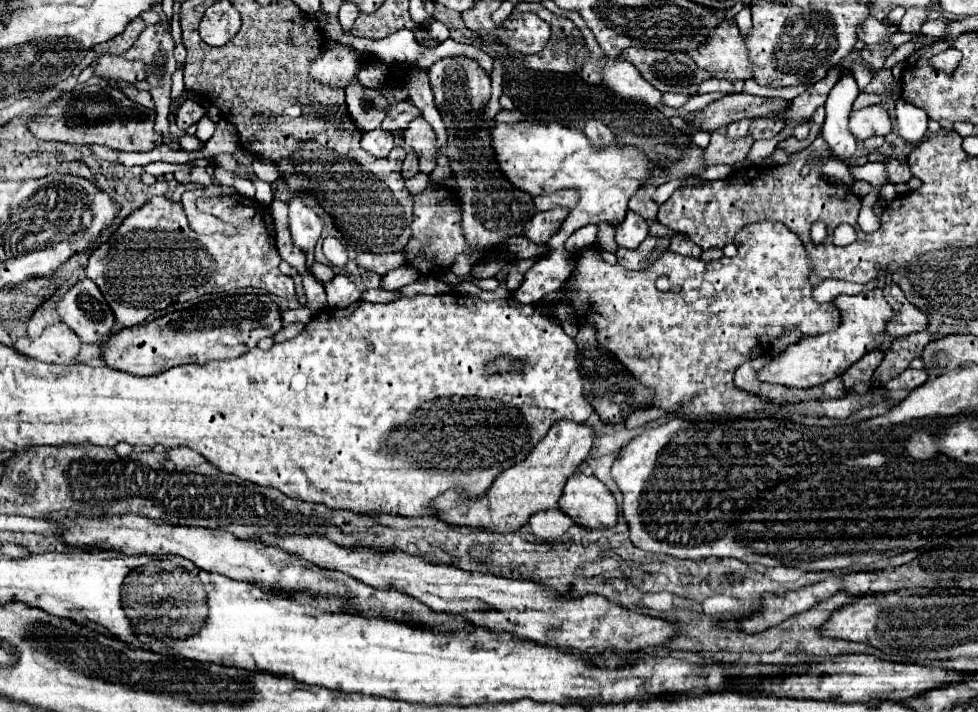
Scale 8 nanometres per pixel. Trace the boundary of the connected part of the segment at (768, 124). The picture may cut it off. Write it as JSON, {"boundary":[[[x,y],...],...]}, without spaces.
{"boundary":[[[755,118],[751,120],[749,126],[749,136],[753,140],[765,140],[765,138],[775,138],[783,130],[783,122],[775,118]]]}

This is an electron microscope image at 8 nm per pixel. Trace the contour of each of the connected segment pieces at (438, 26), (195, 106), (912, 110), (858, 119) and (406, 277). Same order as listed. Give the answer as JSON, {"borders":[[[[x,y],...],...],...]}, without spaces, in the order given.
{"borders":[[[[433,20],[427,30],[429,30],[431,38],[435,38],[435,40],[439,40],[439,42],[443,42],[443,40],[449,38],[449,28],[447,28],[445,24],[441,24],[439,20]]],[[[185,100],[175,114],[175,122],[181,130],[187,130],[191,124],[199,122],[205,116],[205,108],[195,100]]],[[[899,98],[897,106],[895,106],[895,116],[897,116],[895,118],[895,132],[903,140],[917,144],[925,138],[929,118],[921,108],[917,108],[917,106],[909,104],[907,100]]],[[[867,106],[851,114],[849,130],[855,138],[867,140],[871,136],[887,136],[893,132],[893,122],[883,106]]],[[[401,266],[401,268],[395,268],[395,270],[391,270],[389,274],[385,274],[381,278],[381,288],[395,292],[395,290],[399,290],[399,288],[415,282],[417,278],[419,278],[419,272],[415,268]]]]}

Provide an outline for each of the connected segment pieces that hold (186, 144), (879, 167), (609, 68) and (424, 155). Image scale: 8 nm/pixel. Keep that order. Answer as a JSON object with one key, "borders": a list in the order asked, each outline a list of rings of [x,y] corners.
{"borders":[[[[185,133],[180,137],[180,146],[187,152],[197,152],[205,146],[205,142],[201,142],[195,135]]],[[[867,162],[863,166],[857,166],[857,168],[851,168],[849,170],[851,176],[855,180],[865,180],[869,184],[873,184],[877,188],[877,194],[881,194],[881,186],[885,186],[889,182],[889,174],[887,174],[887,168],[885,164],[881,162]]],[[[607,58],[607,66],[605,66],[603,74],[605,74],[603,84],[623,98],[643,100],[653,108],[663,104],[661,102],[661,92],[655,90],[639,74],[639,70],[635,70],[635,66],[631,66],[629,62],[613,62],[611,58]]],[[[419,116],[419,118],[415,118],[411,124],[409,124],[409,128],[405,130],[405,134],[403,134],[403,140],[405,140],[405,144],[411,148],[411,150],[415,150],[417,152],[417,156],[419,156],[419,168],[421,168],[421,172],[425,172],[425,174],[431,174],[433,172],[433,168],[437,166],[437,156],[439,156],[439,150],[437,150],[437,146],[435,146],[435,132],[433,132],[433,128],[429,126],[429,122],[423,118],[423,116]]]]}

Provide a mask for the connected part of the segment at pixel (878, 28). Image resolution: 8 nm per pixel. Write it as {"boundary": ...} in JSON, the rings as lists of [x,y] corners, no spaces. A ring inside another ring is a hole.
{"boundary":[[[867,18],[867,22],[863,22],[863,26],[859,26],[857,30],[857,38],[865,44],[877,44],[887,38],[887,28],[879,20]]]}

